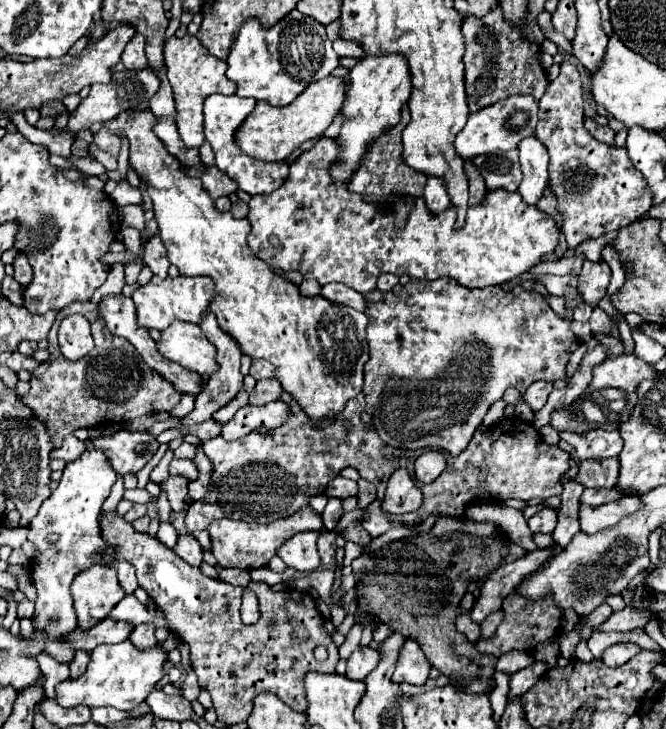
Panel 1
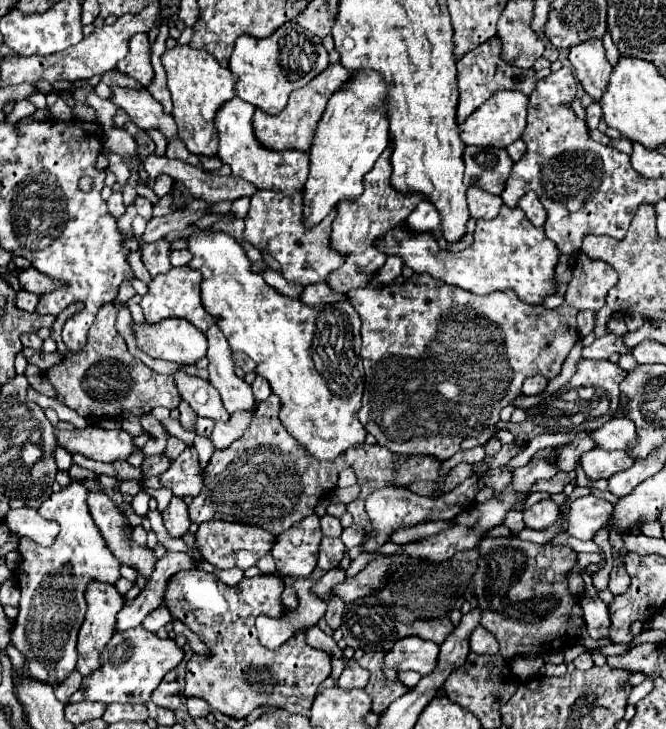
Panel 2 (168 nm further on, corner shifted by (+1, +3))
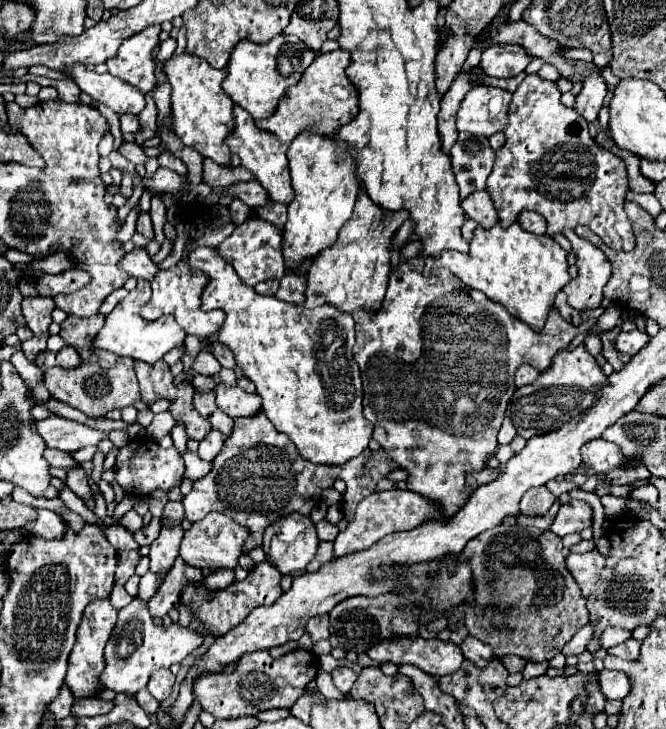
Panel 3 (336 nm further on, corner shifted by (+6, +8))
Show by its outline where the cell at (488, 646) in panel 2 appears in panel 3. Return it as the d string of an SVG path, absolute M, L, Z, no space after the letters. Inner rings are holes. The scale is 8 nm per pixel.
M468 636L468 638L462 642L460 648L462 648L464 656L466 656L470 662L474 662L478 668L484 668L490 660L496 658L496 654L492 652L492 648L490 648L488 644L480 642L480 640L474 638L474 636Z

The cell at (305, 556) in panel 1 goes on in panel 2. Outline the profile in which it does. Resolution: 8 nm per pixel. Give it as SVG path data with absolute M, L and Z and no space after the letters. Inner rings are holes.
M313 513L307 519L295 523L291 529L287 529L283 535L277 535L275 547L271 549L271 555L277 563L277 569L283 575L289 577L307 577L315 567L317 567L317 551L319 551L319 541L321 541L321 529L319 529L319 517Z

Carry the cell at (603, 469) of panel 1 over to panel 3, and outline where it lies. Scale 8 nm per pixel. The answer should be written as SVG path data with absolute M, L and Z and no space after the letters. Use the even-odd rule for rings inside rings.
M602 438L586 442L582 446L582 458L584 458L584 464L588 464L598 474L606 474L614 468L620 468L626 462L620 448Z

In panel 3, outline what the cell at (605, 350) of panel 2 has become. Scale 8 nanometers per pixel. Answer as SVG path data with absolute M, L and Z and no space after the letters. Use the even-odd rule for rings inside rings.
M636 328L632 332L622 332L620 338L616 338L616 342L618 342L618 350L622 350L624 354L634 356L634 354L638 354L650 342L650 336Z

